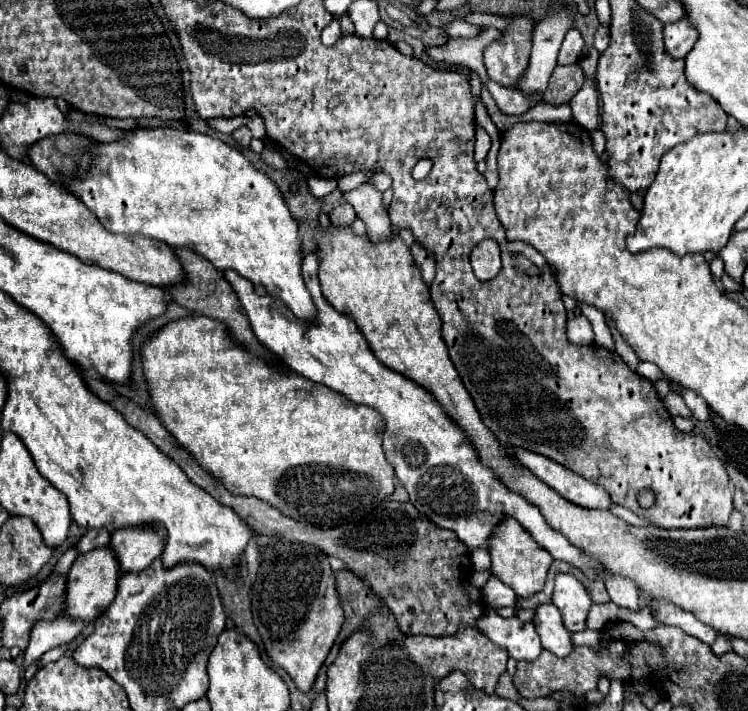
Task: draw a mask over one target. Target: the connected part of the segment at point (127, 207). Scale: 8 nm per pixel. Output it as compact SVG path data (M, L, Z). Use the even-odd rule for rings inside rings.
M140 124L128 138L112 144L100 144L86 134L74 132L50 134L36 140L26 150L26 160L54 184L72 190L112 234L146 236L168 242L174 248L194 250L218 270L232 268L246 280L262 284L266 292L280 298L298 320L310 322L316 318L316 306L302 278L302 240L298 222L292 218L278 186L266 174L256 170L236 148L222 140L180 128L152 128ZM86 174L88 184L74 182L70 186L72 180L84 180Z

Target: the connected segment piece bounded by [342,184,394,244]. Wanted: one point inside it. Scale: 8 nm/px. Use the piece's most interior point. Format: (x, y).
(367, 202)

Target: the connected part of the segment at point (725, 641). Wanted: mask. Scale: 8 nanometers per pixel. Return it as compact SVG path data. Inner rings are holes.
M718 634L714 644L711 646L711 649L716 655L721 655L730 651L731 650L730 638L723 634Z

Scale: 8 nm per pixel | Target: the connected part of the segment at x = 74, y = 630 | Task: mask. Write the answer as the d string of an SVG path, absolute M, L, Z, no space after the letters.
M52 620L36 622L30 630L30 642L24 650L24 668L34 664L46 650L72 642L84 628L84 622L72 620Z

